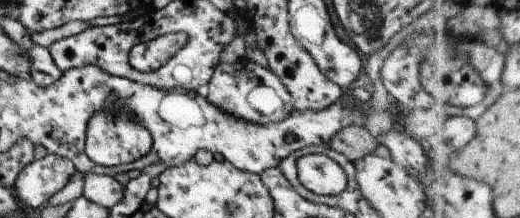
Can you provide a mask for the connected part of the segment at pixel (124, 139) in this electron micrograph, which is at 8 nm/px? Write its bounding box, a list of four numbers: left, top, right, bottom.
[84,110,151,168]

